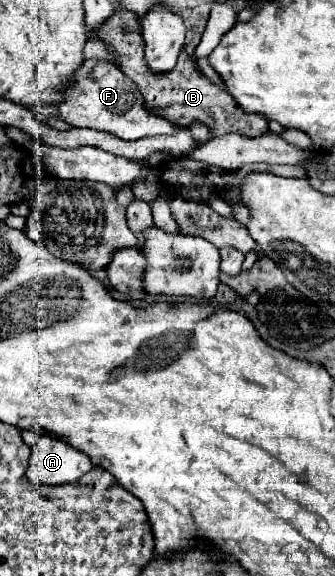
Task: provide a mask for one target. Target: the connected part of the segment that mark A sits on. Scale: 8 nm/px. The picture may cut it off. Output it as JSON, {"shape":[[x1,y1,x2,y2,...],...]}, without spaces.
{"shape":[[41,435,31,451,29,467,25,471,33,485,63,485,81,479,93,469,93,463,83,451,55,439]]}

